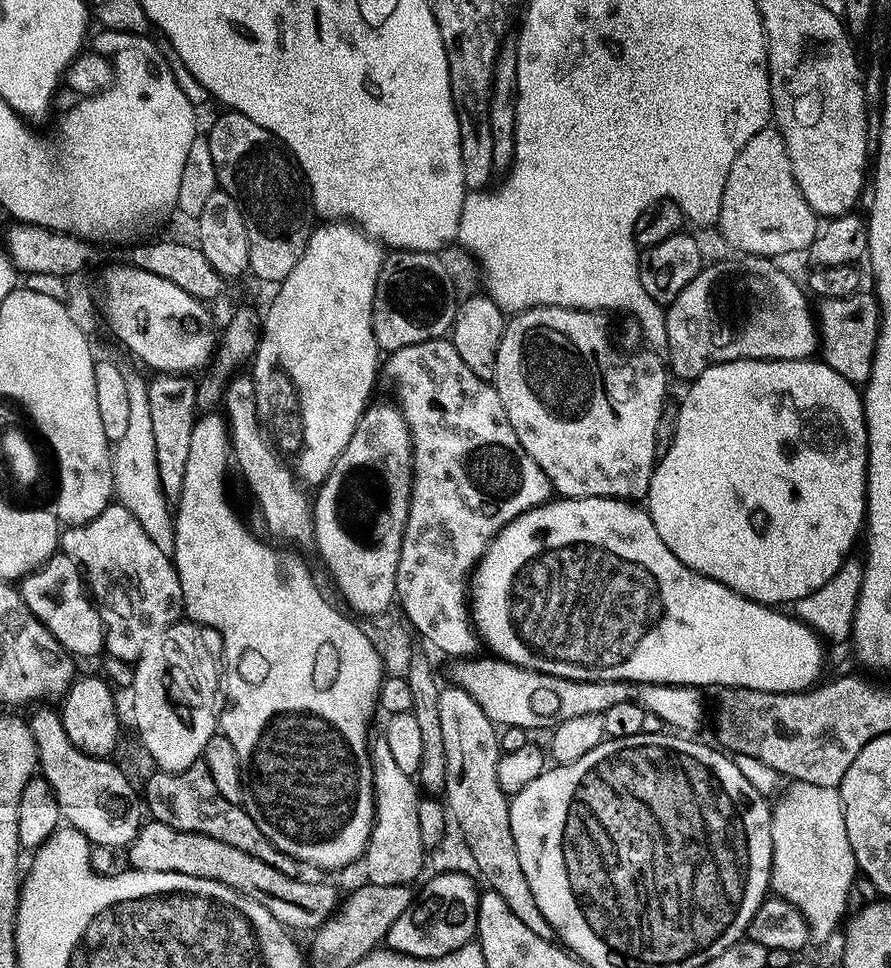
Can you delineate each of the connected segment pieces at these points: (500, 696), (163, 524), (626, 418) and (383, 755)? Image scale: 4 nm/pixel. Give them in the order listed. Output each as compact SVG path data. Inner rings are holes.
M464 658L452 668L451 683L455 687L466 690L482 706L486 718L490 718L493 724L504 728L548 728L555 730L561 724L570 722L574 718L583 716L604 716L606 712L623 703L636 703L645 709L649 717L657 716L664 724L669 724L669 729L680 734L696 734L704 724L704 700L699 691L687 686L673 686L670 684L629 684L627 680L615 678L602 678L598 682L570 682L566 678L554 678L534 670L519 668L499 658Z
M134 374L128 376L130 426L126 429L126 438L115 445L110 467L116 479L115 499L142 522L142 530L150 534L150 542L154 542L158 550L172 554L176 551L176 517L173 509L168 509L170 501L158 474L158 448L154 446L154 418L150 418L148 385L147 379Z
M531 308L529 312L521 312L519 314L513 315L511 319L507 321L506 327L504 329L504 336L500 340L500 345L498 346L498 354L496 355L496 378L494 381L494 387L496 393L502 398L502 406L506 410L506 414L510 418L510 422L514 426L514 430L518 434L520 439L520 444L523 448L528 451L530 458L534 458L534 462L538 462L538 466L543 472L548 475L550 482L552 483L553 489L561 497L570 499L570 500L585 500L586 498L606 498L607 500L626 500L629 502L640 502L645 499L652 485L652 475L656 472L656 465L658 463L658 452L656 456L656 435L660 432L660 419L664 416L664 399L668 396L668 380L670 381L670 372L666 367L665 361L660 360L653 354L651 351L640 352L637 356L627 356L624 352L619 352L618 349L612 345L612 336L608 333L608 328L604 325L605 317L603 315L594 313L594 312L579 312L573 308Z
M387 742L371 749L372 774L376 790L376 825L368 843L368 851L362 861L368 867L367 883L378 886L415 885L424 868L426 849L419 825L419 804L422 792L417 781L412 780L405 768L394 762L394 754Z

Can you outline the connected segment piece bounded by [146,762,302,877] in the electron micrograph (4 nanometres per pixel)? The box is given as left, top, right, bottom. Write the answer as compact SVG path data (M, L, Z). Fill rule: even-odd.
M199 762L182 773L159 770L153 773L148 780L146 808L150 816L152 811L151 819L155 823L165 824L186 834L202 834L206 838L226 842L226 846L234 846L234 850L242 850L258 858L258 862L266 862L266 866L274 866L274 870L282 870L282 874L294 877L301 875L301 865L282 854L282 850L278 850L278 846L274 846L270 838L258 830L254 818L250 818L250 814L241 805L226 802L226 798L218 794L218 786L207 764Z

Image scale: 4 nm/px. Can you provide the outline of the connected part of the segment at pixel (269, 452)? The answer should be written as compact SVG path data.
M251 378L232 380L227 385L227 408L226 423L230 429L230 448L234 453L235 463L236 460L240 463L240 468L244 471L261 510L264 511L264 524L273 536L271 539L285 540L288 543L285 545L288 546L311 545L315 534L313 501L310 496L308 500L309 493L302 487L295 471L280 461L281 453L270 443L262 427L260 412L256 408L256 381Z

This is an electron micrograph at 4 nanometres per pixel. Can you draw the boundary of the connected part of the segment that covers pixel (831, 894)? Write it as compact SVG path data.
M801 784L793 785L792 788L773 811L771 889L779 899L790 902L807 917L811 943L824 946L835 936L839 926L841 929L847 917L850 896L860 871L853 847L850 846L839 789Z

